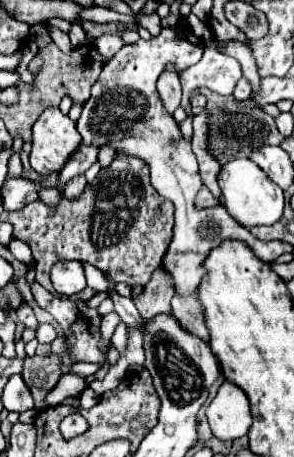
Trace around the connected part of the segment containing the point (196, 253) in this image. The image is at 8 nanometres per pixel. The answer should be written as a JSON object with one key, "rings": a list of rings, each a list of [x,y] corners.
{"rings":[[[163,28],[157,38],[125,44],[117,56],[105,64],[99,80],[91,88],[91,98],[83,106],[83,114],[77,120],[77,130],[83,136],[83,144],[107,144],[113,150],[121,148],[145,160],[151,168],[153,186],[163,198],[169,198],[173,202],[175,226],[169,250],[163,258],[163,266],[169,270],[169,274],[173,274],[175,294],[179,296],[195,292],[201,278],[205,276],[205,258],[213,248],[221,246],[221,242],[241,240],[255,252],[257,258],[261,258],[263,244],[253,238],[241,224],[237,224],[221,204],[207,210],[195,208],[193,200],[203,186],[197,160],[193,158],[191,144],[181,136],[179,126],[169,114],[165,114],[161,100],[157,98],[155,84],[167,64],[175,64],[175,72],[183,72],[185,68],[197,64],[201,56],[203,42],[191,32],[183,32],[181,28]]]}

